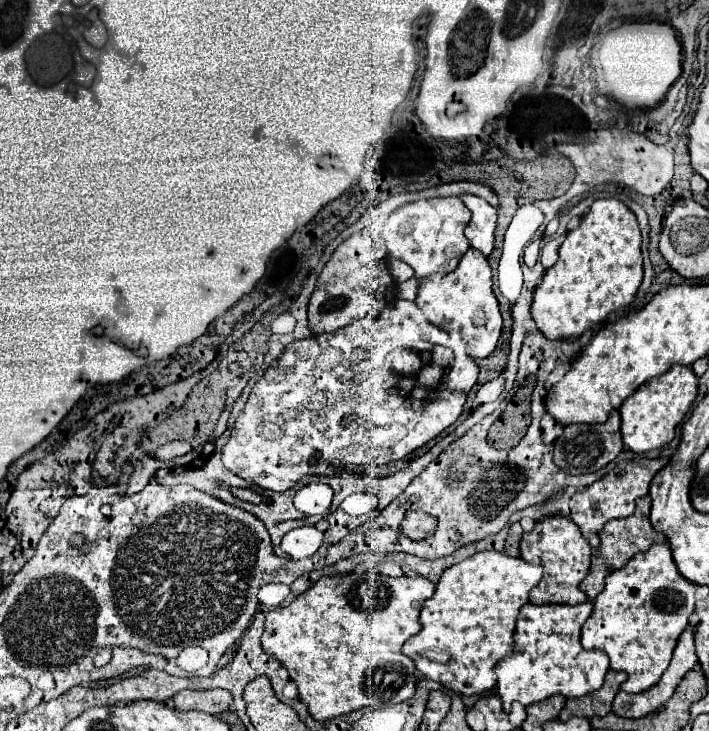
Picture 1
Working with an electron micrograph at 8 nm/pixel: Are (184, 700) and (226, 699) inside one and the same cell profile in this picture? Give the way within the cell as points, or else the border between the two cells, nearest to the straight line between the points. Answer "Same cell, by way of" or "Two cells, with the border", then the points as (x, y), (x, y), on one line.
Same cell, by way of (205, 696)

